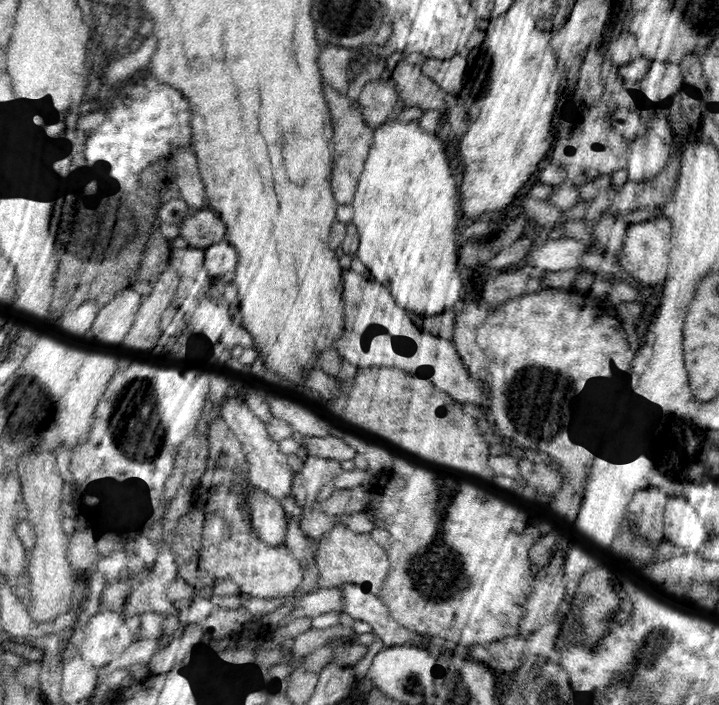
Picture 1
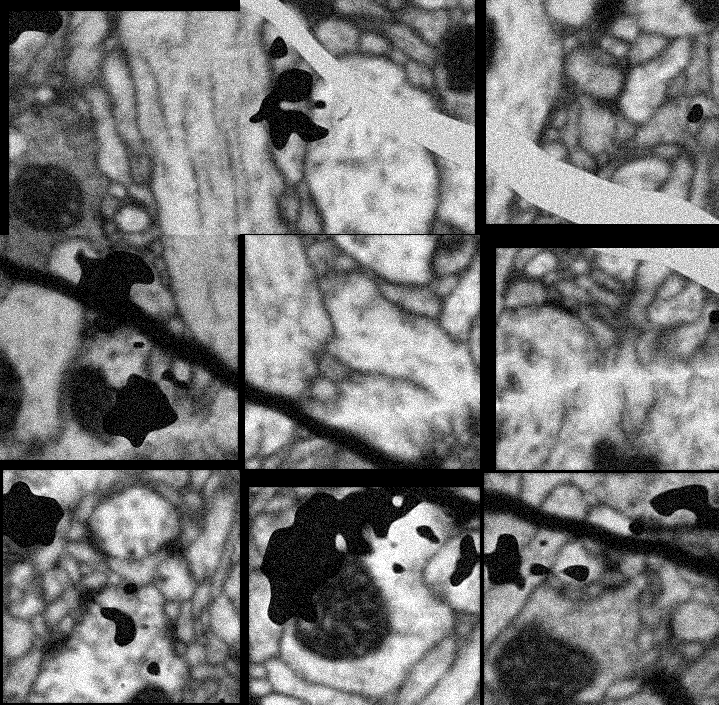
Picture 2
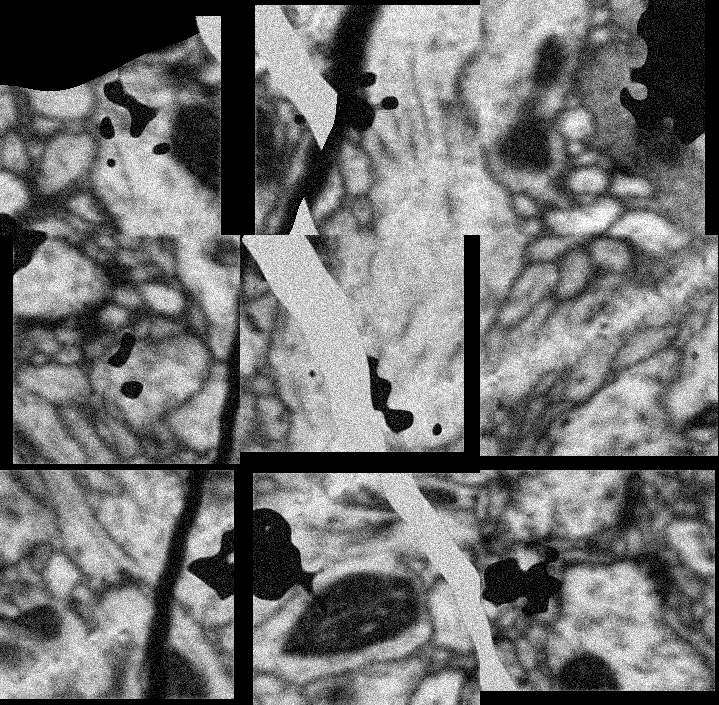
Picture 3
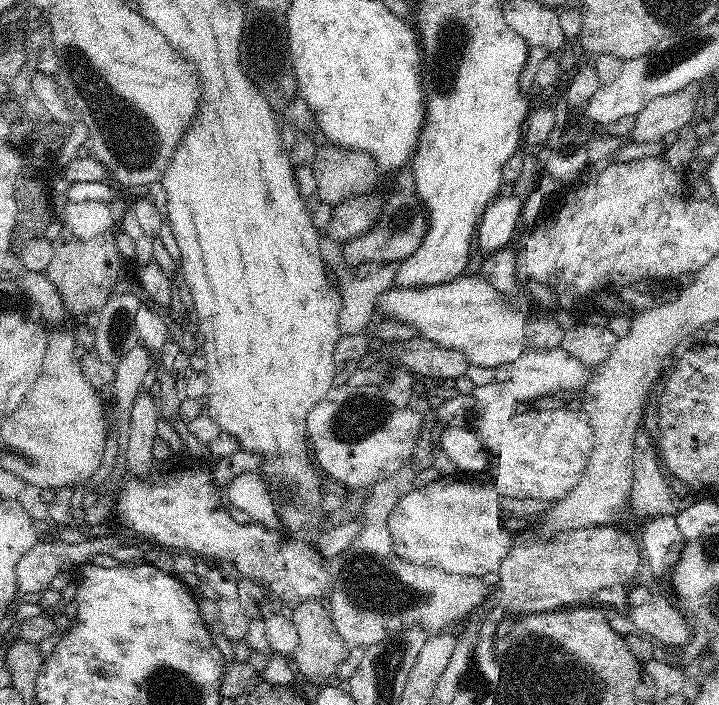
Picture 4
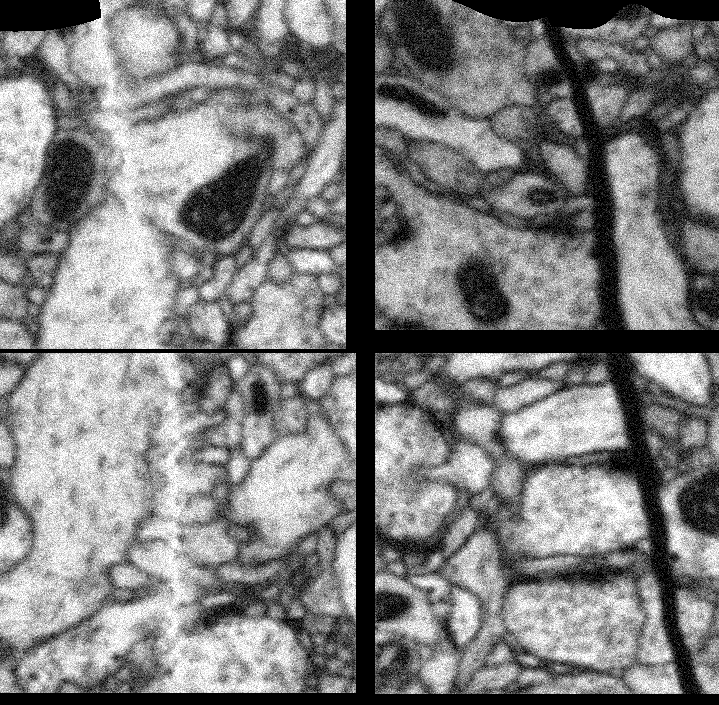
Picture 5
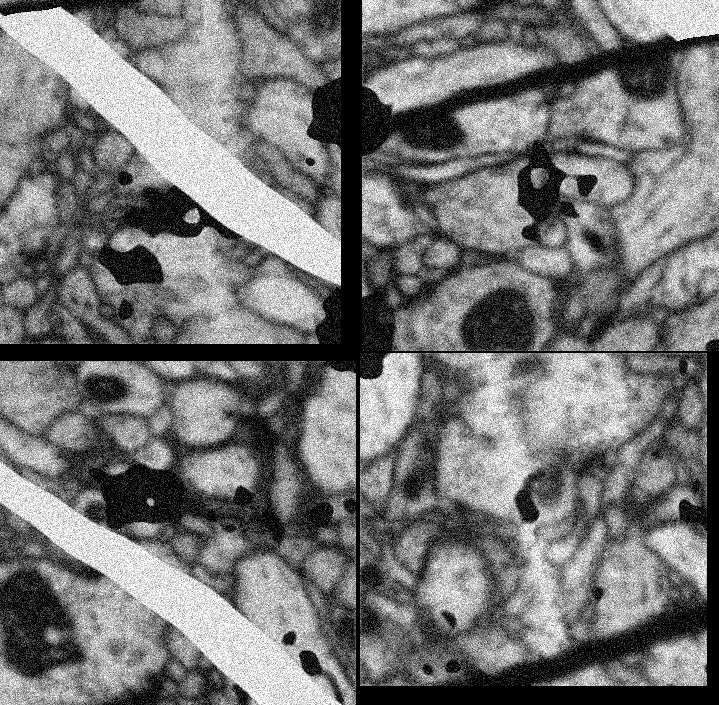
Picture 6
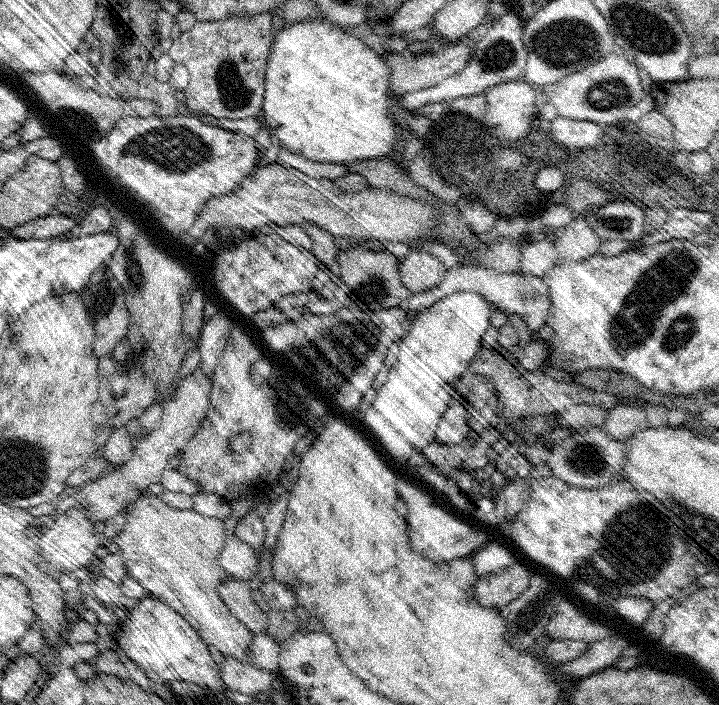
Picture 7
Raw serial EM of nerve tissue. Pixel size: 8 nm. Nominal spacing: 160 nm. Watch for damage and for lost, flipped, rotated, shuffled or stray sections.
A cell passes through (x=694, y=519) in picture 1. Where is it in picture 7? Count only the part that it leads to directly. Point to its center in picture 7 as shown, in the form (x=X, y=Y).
(x=698, y=644)

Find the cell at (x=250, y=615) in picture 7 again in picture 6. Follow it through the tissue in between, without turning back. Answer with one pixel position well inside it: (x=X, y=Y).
(x=114, y=149)

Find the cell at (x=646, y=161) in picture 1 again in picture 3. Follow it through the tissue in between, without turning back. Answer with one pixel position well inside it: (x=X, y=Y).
(x=3, y=196)

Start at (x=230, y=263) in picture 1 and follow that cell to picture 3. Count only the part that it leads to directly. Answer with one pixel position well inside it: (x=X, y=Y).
(x=576, y=225)

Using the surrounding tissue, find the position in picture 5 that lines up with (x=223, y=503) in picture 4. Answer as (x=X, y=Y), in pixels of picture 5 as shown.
(x=149, y=585)

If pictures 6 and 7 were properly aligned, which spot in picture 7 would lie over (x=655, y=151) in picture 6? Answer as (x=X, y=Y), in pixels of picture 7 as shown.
(x=423, y=571)

